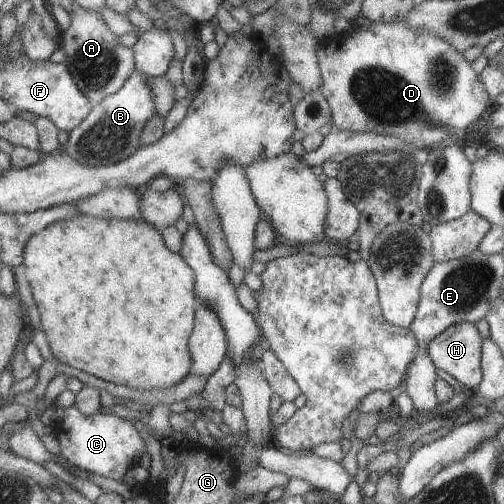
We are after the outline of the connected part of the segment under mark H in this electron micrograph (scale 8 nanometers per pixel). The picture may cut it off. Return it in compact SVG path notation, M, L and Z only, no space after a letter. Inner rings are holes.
M460 322L446 328L444 332L433 338L429 342L428 354L437 370L444 370L461 382L465 390L469 390L478 388L483 379L482 342L484 342L484 337L478 332L474 323Z

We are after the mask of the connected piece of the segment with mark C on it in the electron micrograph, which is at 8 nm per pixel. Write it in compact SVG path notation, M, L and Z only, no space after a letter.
M72 405L66 408L62 430L70 434L74 442L74 450L70 452L64 450L67 460L76 462L73 466L78 469L99 474L100 478L106 477L121 482L126 472L134 466L134 460L138 457L142 458L144 452L148 453L148 446L136 430L134 422L121 418L113 412L105 415L84 416L76 406Z

